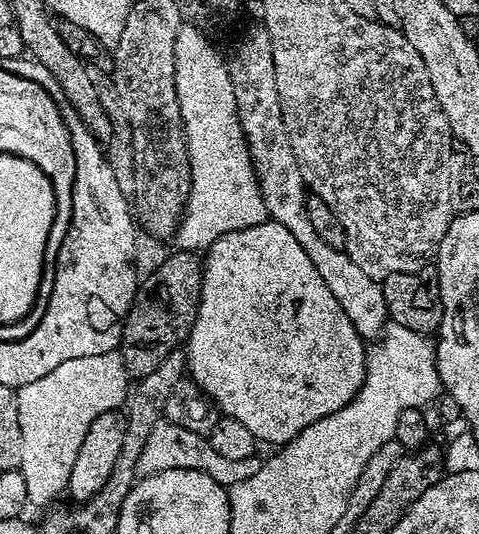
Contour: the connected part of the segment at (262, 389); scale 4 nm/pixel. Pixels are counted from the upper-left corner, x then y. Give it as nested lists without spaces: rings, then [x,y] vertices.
[[[266,216],[225,227],[214,233],[204,246],[205,259],[201,262],[201,270],[199,266],[197,309],[193,316],[193,324],[185,334],[179,355],[179,363],[181,362],[182,368],[185,369],[185,378],[189,381],[186,383],[214,415],[218,414],[216,415],[218,419],[243,424],[243,428],[251,428],[251,432],[258,434],[265,444],[276,444],[287,440],[303,423],[316,417],[317,414],[324,413],[325,410],[337,407],[350,397],[348,394],[351,394],[359,378],[359,359],[363,354],[362,343],[357,343],[358,327],[351,324],[347,312],[339,308],[339,300],[335,300],[331,288],[327,288],[323,272],[319,272],[319,268],[311,264],[310,257],[303,252],[303,248],[299,248],[295,236],[291,236],[291,232],[287,232],[287,228],[283,228],[283,224],[279,224],[274,218]]]

